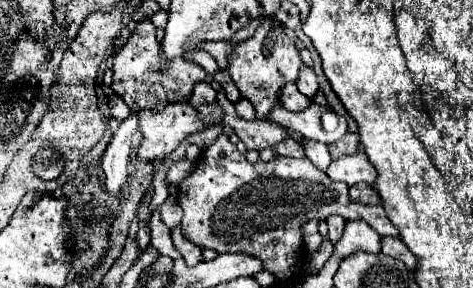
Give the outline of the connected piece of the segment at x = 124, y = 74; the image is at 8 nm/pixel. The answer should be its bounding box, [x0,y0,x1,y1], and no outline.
[111,19,213,111]

